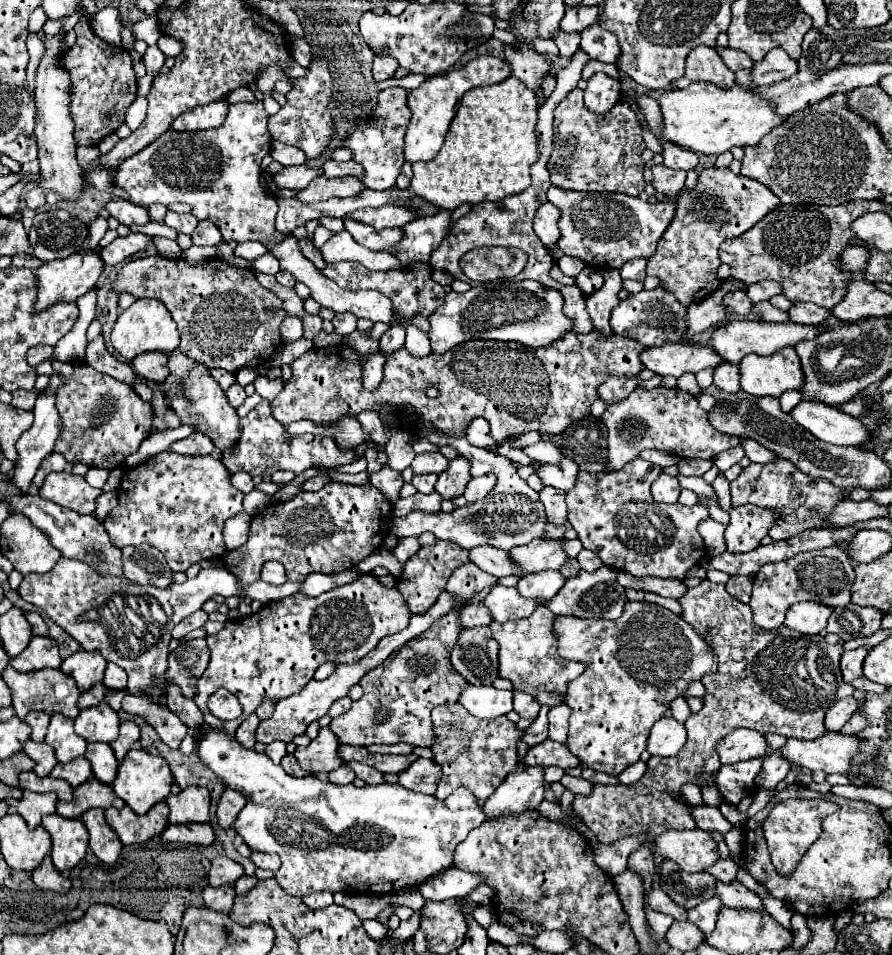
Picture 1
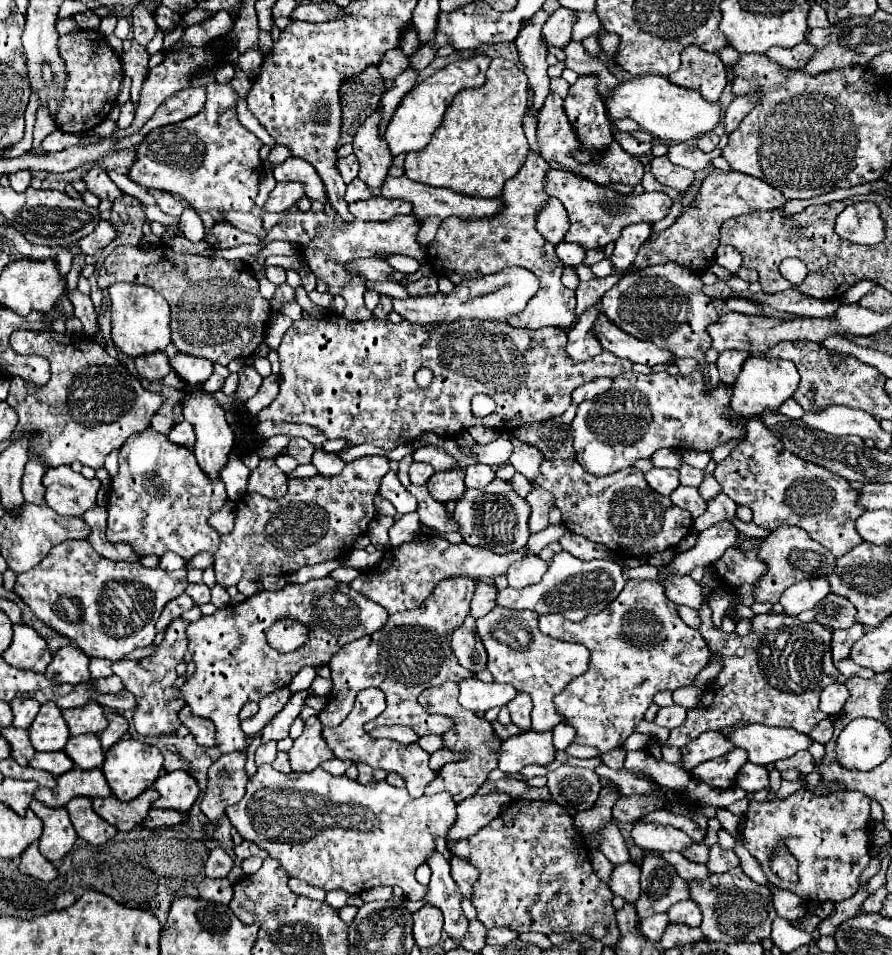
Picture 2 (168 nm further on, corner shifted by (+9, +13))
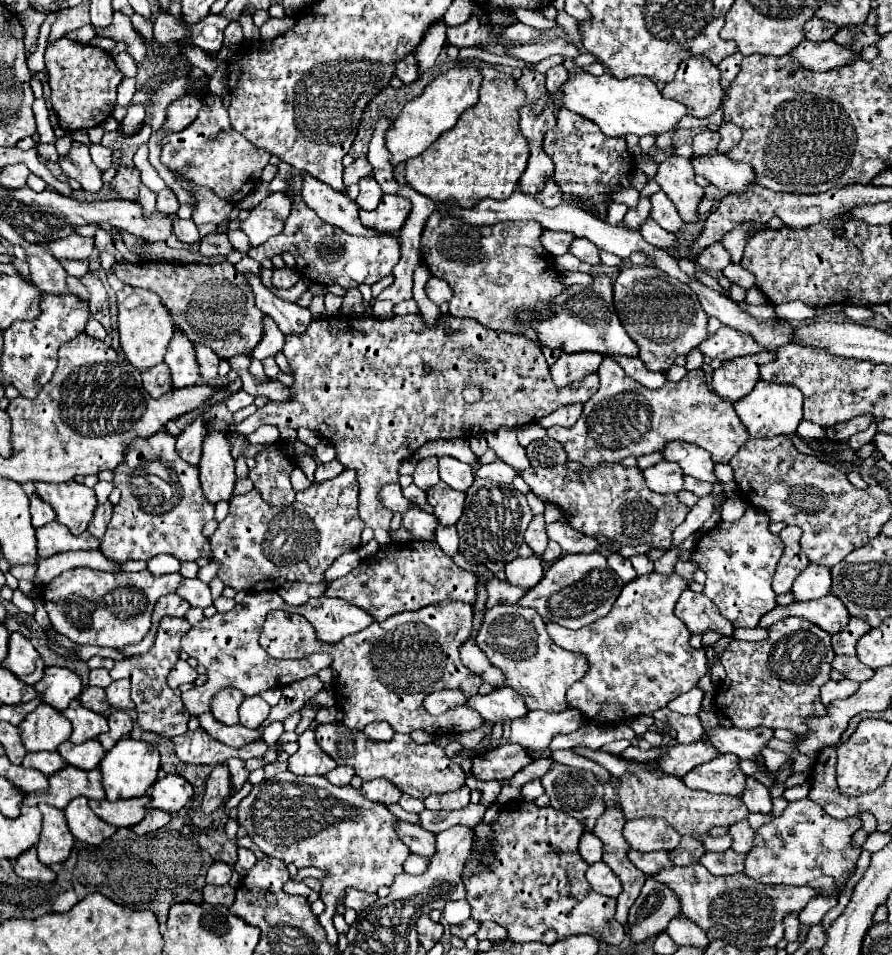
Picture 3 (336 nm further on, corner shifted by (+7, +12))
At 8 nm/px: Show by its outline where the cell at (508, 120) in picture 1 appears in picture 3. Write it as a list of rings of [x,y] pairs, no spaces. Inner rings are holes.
[[[481,68],[483,84],[479,88],[479,102],[467,108],[457,124],[443,132],[423,154],[407,160],[407,184],[417,192],[429,196],[437,204],[441,202],[455,202],[459,206],[471,208],[483,198],[505,200],[513,194],[521,174],[525,172],[525,162],[529,158],[529,146],[525,136],[519,132],[519,108],[525,106],[525,92],[517,86],[517,80],[511,74],[499,72],[497,68]]]

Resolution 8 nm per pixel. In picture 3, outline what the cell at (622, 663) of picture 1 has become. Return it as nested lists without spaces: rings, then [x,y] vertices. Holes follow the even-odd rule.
[[[677,560],[673,574],[659,574],[651,572],[647,576],[637,576],[633,582],[625,584],[617,602],[613,604],[613,610],[605,618],[599,618],[597,622],[581,628],[581,630],[569,630],[555,622],[547,624],[547,632],[551,640],[567,650],[581,652],[589,658],[589,672],[581,682],[575,682],[567,690],[567,706],[581,712],[581,716],[587,722],[593,724],[619,724],[625,720],[631,720],[641,714],[653,714],[655,710],[667,706],[673,698],[679,694],[695,688],[701,676],[707,674],[707,654],[703,648],[693,648],[689,644],[689,628],[675,616],[675,602],[679,594],[689,588],[689,582],[693,582],[693,574],[699,570],[699,564],[689,560]]]

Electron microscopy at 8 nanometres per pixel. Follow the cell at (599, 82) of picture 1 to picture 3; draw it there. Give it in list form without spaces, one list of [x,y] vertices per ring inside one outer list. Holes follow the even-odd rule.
[[[565,108],[557,114],[557,126],[545,134],[543,148],[549,152],[555,164],[555,182],[559,184],[561,192],[571,198],[589,202],[601,214],[601,218],[609,206],[609,198],[605,194],[619,186],[621,174],[633,172],[633,158],[627,152],[624,136],[606,136],[589,118],[583,118],[581,114]]]

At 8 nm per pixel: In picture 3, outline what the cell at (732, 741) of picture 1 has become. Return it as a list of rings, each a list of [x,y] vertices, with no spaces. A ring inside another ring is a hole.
[[[697,740],[693,744],[677,744],[673,746],[665,756],[661,756],[657,762],[665,774],[673,774],[677,778],[683,778],[689,770],[693,770],[699,764],[705,764],[713,760],[719,752],[713,750],[713,744],[709,740]]]

